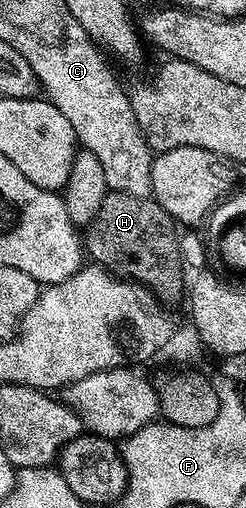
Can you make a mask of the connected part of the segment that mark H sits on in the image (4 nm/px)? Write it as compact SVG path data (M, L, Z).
M109 191L103 197L99 213L95 213L95 217L89 223L87 234L89 236L84 236L83 247L88 258L89 255L93 258L90 260L94 264L128 277L144 288L150 296L160 298L162 304L169 305L180 295L182 298L183 264L179 227L158 205L156 199L152 197L140 199L118 191Z

